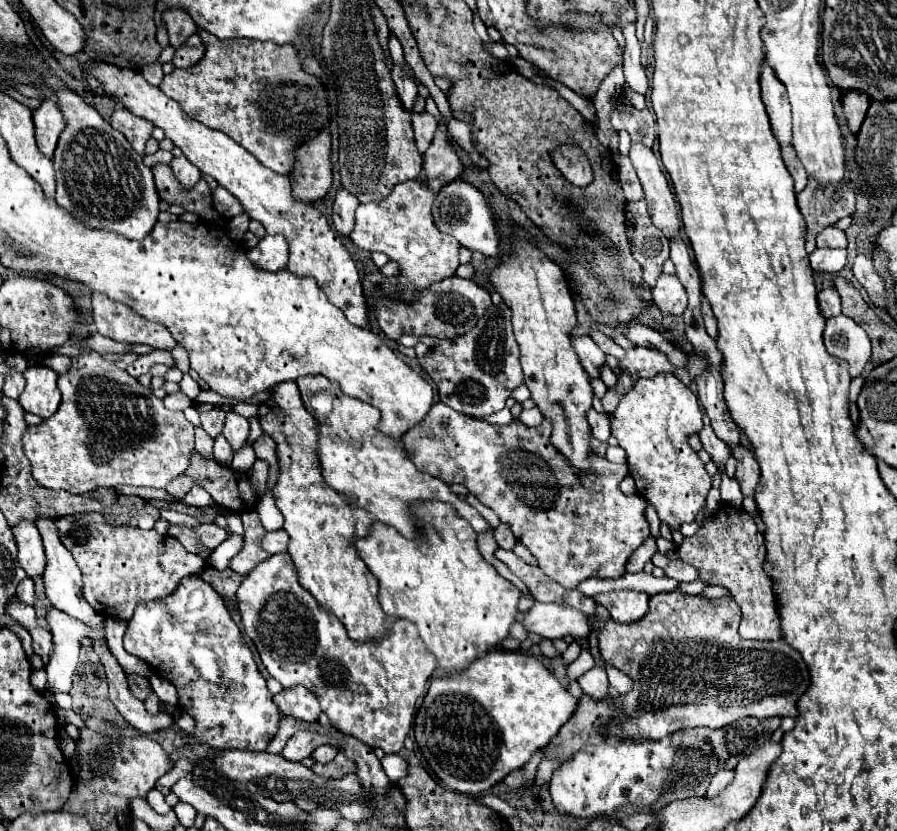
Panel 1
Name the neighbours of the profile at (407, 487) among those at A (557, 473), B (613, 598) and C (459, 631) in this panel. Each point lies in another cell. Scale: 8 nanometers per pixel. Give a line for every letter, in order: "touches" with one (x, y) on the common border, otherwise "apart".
A: touches (428, 473)
B: apart
C: touches (416, 518)

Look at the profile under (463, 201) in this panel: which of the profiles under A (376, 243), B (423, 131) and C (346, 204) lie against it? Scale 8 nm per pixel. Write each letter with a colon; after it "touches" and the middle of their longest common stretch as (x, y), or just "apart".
A: touches (437, 227)
B: apart
C: apart

